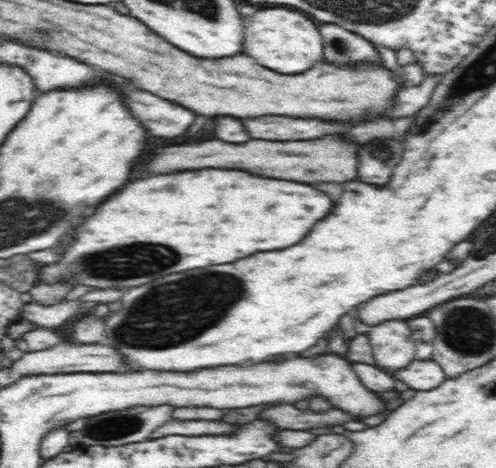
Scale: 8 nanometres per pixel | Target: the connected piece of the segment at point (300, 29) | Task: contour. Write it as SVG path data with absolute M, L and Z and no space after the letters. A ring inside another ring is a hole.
M260 8L252 16L244 20L246 36L244 36L244 54L250 54L262 66L272 66L270 70L282 74L300 74L310 70L316 62L322 60L322 40L318 38L314 24L304 18L301 11L286 8Z

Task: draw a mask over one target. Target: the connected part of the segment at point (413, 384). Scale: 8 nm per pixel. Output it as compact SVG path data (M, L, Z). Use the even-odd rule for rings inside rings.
M414 359L406 368L394 372L393 376L400 387L415 391L427 391L440 386L445 378L445 371L433 359Z

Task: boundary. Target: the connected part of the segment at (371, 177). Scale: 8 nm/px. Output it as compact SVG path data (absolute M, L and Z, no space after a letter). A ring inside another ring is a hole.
M390 137L370 139L365 146L357 150L358 173L362 182L384 184L396 164L400 163L403 155L403 144L400 139Z

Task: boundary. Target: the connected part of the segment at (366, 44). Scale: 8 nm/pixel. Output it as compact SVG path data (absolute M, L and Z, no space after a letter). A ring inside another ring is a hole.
M322 24L318 30L322 30L322 38L326 38L326 62L364 62L365 66L383 66L379 48L366 38L334 24Z

